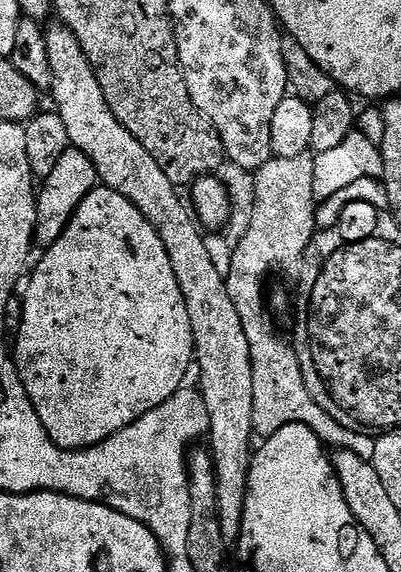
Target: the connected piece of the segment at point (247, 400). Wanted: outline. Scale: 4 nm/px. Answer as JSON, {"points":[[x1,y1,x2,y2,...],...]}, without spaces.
{"points":[[49,24,46,29,46,52,50,55,50,67,54,70,54,83,50,96,55,112,60,114,62,123,66,123,66,135,70,135,71,148,85,153,94,163,94,171,99,184,110,191,118,191,122,199,130,199,142,215,158,231,158,239,162,239,162,247,166,247,166,255,170,255,170,267,174,267,174,279,178,279,178,287,182,287,182,299,186,299,186,312,190,315,190,331,192,332,192,348,194,350,194,365,200,368,198,388,204,396,208,412,207,444,210,446,214,471,216,472,216,518,222,527,222,539,226,543,239,542,242,531,242,515,246,507,246,495,250,483,250,467,254,456,254,371,250,359,250,343,246,340,246,331,242,327,242,319,230,299,228,282,218,275,204,242,205,234,198,224,193,210,180,198,181,190,166,179,158,162,118,119,114,119,114,111,110,111,110,103,106,103,106,95,102,95,102,83,98,83,98,75,86,59,86,51,82,51,82,43,74,35,74,31,65,28,63,24]]}

